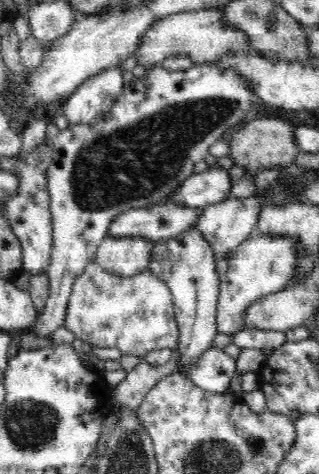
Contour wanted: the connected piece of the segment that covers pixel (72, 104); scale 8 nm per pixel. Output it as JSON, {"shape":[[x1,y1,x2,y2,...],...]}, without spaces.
{"shape":[[119,66,88,76,61,106,68,124,91,123,97,116,109,114,114,101,119,99,122,86,125,86,124,78]]}

